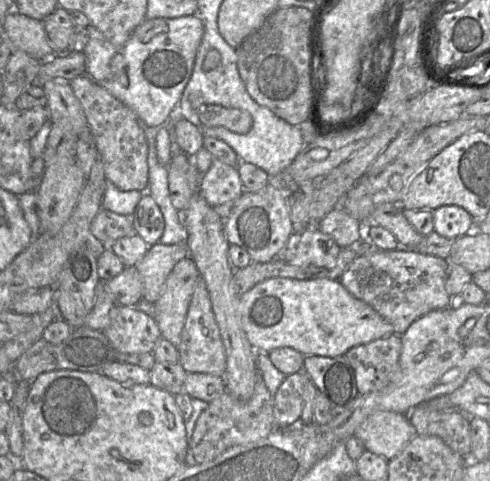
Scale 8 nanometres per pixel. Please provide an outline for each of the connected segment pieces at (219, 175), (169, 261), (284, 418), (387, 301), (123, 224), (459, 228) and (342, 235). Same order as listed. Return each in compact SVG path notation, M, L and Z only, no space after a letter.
M213 159L209 170L202 175L201 194L212 207L231 203L244 193L237 167Z
M158 242L149 246L145 256L135 266L143 282L142 300L155 303L175 265L188 256L186 244L165 245Z
M257 369L254 393L248 401L239 401L227 391L211 401L199 416L193 432L192 451L197 463L210 462L231 447L260 441L274 429L284 430L298 422L303 411L303 393L308 379L304 371L287 375L273 398Z
M399 247L355 258L339 280L354 297L370 305L387 320L393 326L394 334L402 335L421 316L452 305L453 298L445 289L447 267L444 258Z
M102 208L91 221L90 232L105 248L119 238L137 234L133 227L132 215L124 216Z
M444 205L433 211L434 231L448 239L457 239L474 231L474 218L462 207Z
M334 208L316 227L330 235L341 248L363 239L363 225L341 208Z

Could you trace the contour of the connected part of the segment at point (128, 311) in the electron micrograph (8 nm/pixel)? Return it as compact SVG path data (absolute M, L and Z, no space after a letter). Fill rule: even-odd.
M116 305L110 313L110 324L103 331L118 352L127 354L152 353L162 337L155 318L136 306Z

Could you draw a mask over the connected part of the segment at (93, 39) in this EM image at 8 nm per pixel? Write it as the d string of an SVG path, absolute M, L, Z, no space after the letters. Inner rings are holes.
M94 26L86 27L89 41L83 53L86 58L86 73L94 81L104 81L112 78L110 62L119 52L119 48L110 43Z

